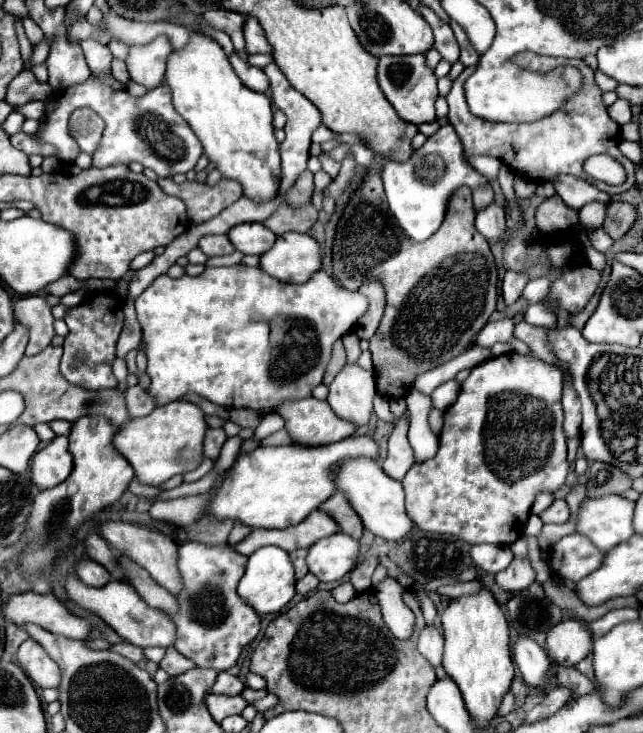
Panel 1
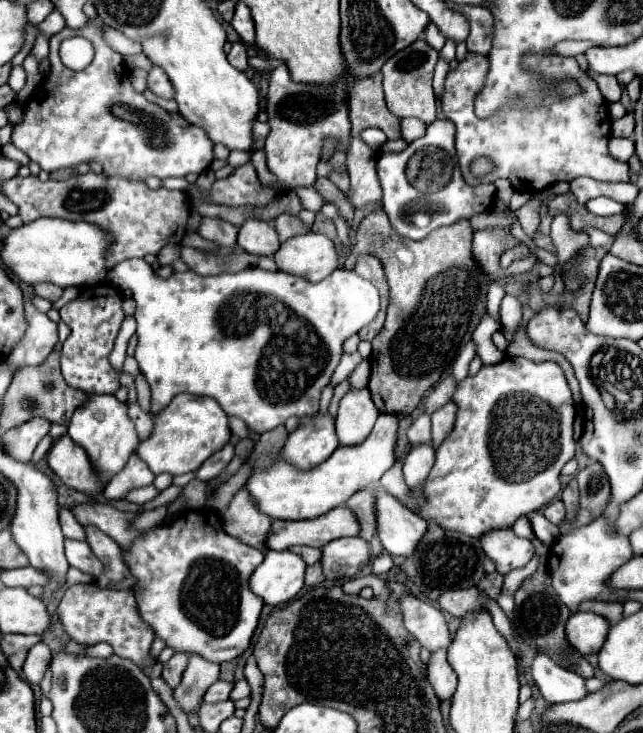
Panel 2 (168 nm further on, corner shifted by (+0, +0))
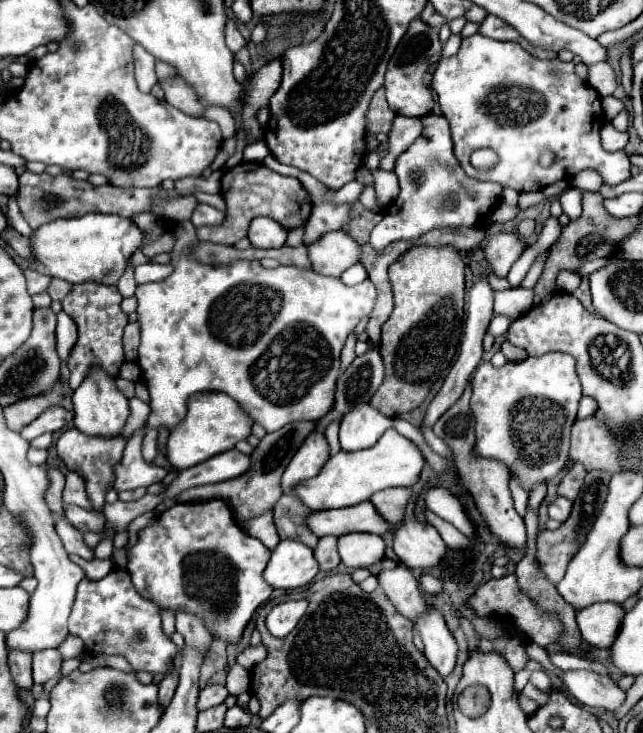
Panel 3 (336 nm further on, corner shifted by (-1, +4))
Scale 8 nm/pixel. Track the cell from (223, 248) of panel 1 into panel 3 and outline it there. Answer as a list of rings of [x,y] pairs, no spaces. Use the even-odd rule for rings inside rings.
[[[198,203],[198,207],[194,209],[190,221],[194,223],[194,227],[202,227],[202,225],[210,225],[210,227],[214,227],[214,225],[222,225],[224,219],[226,219],[226,217],[224,217],[222,211],[214,209],[214,207],[210,207],[210,205],[202,205],[202,203]]]

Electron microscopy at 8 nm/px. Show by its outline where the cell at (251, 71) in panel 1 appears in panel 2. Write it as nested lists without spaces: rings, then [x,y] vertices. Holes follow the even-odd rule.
[[[233,41],[227,59],[229,59],[229,63],[231,63],[233,67],[237,67],[239,71],[245,71],[245,69],[249,67],[249,63],[247,63],[249,57],[247,57],[247,47],[245,47],[245,43],[241,43],[241,41]]]

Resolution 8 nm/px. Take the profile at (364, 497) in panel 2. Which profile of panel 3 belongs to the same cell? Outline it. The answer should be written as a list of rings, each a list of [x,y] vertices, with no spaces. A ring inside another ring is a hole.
[[[394,487],[394,489],[384,489],[374,493],[374,497],[370,497],[370,503],[374,505],[374,509],[382,515],[382,519],[396,527],[406,513],[406,503],[412,495],[412,489],[406,487]]]

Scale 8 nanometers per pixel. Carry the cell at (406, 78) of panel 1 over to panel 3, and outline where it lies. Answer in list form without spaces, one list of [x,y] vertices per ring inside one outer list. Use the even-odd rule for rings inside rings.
[[[414,19],[404,35],[404,39],[400,41],[396,53],[392,55],[390,63],[388,63],[388,71],[386,71],[386,99],[390,109],[396,115],[408,115],[408,117],[424,117],[426,113],[432,111],[434,107],[434,97],[432,91],[428,87],[424,87],[422,79],[424,73],[428,73],[428,69],[436,63],[436,59],[440,59],[442,53],[442,45],[438,41],[438,33],[428,27],[426,23],[422,23],[420,19]]]

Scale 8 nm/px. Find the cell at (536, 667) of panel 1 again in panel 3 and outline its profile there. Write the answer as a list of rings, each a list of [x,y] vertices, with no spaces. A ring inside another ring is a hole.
[[[562,671],[558,679],[562,689],[582,705],[614,711],[624,701],[624,691],[608,675],[594,671]]]

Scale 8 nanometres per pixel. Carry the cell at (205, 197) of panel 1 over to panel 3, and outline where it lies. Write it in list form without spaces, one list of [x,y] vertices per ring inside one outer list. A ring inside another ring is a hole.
[[[242,161],[240,165],[228,169],[224,173],[222,181],[220,181],[220,193],[222,193],[222,197],[226,201],[226,207],[228,207],[226,221],[220,227],[224,231],[234,231],[234,239],[230,241],[232,245],[238,241],[238,233],[240,233],[240,239],[246,237],[250,221],[258,215],[272,217],[274,221],[278,221],[282,227],[286,227],[290,231],[290,229],[306,225],[306,221],[310,217],[310,211],[312,211],[310,195],[298,179],[278,175],[262,163]]]

